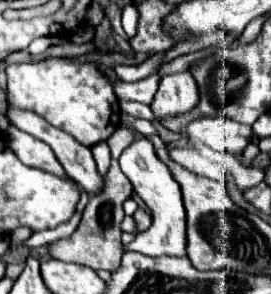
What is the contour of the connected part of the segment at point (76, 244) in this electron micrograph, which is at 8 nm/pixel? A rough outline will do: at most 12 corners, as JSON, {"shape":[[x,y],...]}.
{"shape":[[120,126],[106,142],[112,166],[80,226],[50,256],[118,270],[124,200],[132,184],[118,156],[142,134]]}

